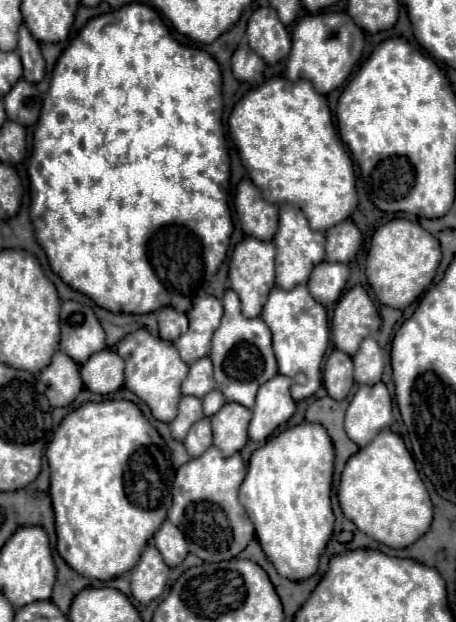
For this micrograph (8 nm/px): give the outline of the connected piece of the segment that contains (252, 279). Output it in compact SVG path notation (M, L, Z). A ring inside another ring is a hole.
M245 237L241 243L237 243L229 261L229 283L241 299L243 315L259 317L269 289L275 285L275 245L271 241L259 241L255 237Z

